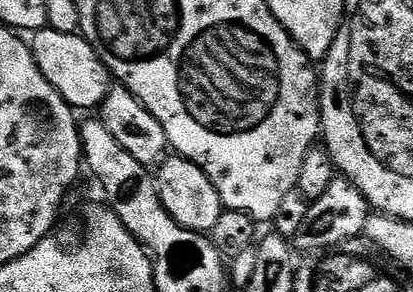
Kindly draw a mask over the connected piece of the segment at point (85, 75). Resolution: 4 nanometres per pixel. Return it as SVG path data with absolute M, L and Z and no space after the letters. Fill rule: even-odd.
M51 28L37 30L31 35L32 55L46 80L66 100L73 111L95 111L106 100L114 79L96 49L80 34L67 34Z

